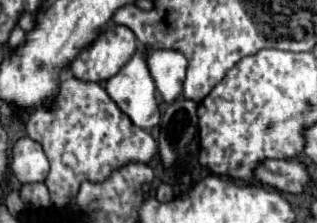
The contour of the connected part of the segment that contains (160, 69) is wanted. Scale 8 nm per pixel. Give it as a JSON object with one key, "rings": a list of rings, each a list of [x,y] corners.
{"rings":[[[158,49],[152,51],[146,61],[160,99],[164,103],[176,101],[182,89],[182,81],[186,77],[186,57],[180,51]]]}

